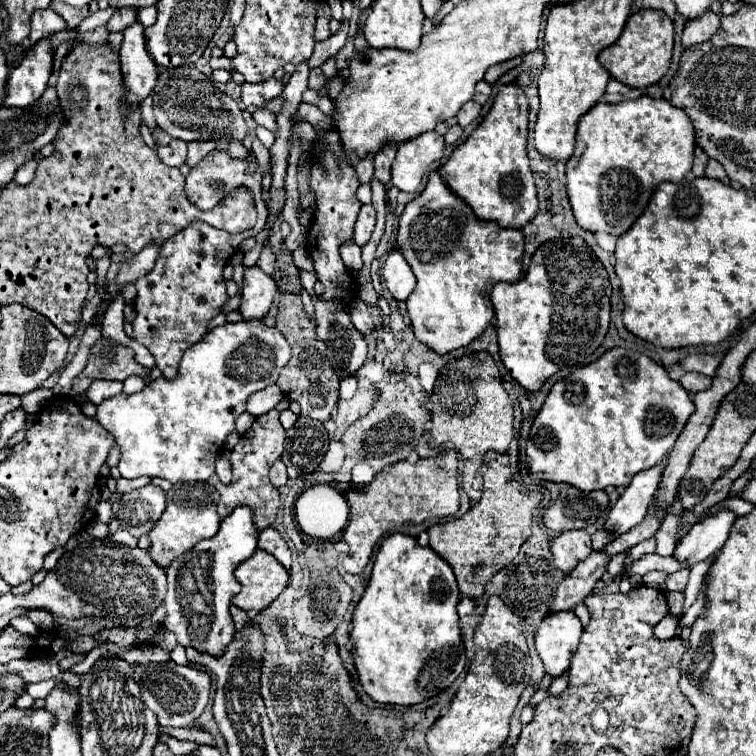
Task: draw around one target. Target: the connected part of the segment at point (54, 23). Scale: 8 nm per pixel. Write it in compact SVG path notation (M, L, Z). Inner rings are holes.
M46 8L46 10L36 10L32 14L32 32L30 32L30 42L38 42L50 34L56 34L60 30L64 30L64 20L52 12L52 8Z

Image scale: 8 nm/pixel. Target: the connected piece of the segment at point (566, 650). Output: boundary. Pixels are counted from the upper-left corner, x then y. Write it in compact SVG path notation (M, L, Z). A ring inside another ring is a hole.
M574 610L548 614L540 622L534 634L534 642L536 642L536 652L542 658L548 674L556 678L568 670L570 658L578 648L580 634L582 634L582 624L576 618Z

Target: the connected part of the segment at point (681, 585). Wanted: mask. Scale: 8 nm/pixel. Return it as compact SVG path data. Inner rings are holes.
M688 568L684 570L678 570L674 574L668 576L668 584L666 584L666 590L676 590L676 592L684 592L688 584Z

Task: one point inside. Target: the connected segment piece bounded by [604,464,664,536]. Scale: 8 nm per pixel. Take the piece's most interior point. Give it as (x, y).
(632, 507)

